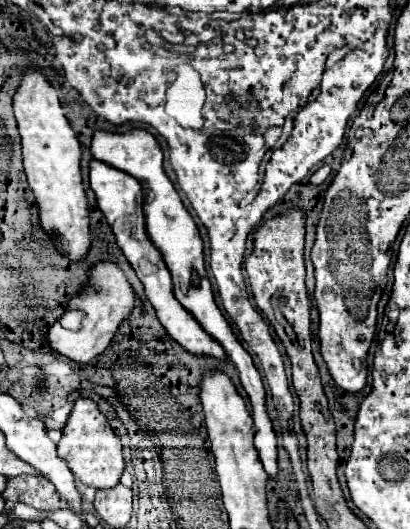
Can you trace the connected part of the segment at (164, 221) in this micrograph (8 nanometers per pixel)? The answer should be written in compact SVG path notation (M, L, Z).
M132 128L126 132L106 132L106 130L96 130L92 136L92 144L90 144L90 152L94 158L134 176L142 188L146 192L154 194L154 200L150 202L150 208L144 208L144 216L146 216L146 232L150 236L150 240L154 242L154 246L160 250L170 274L172 274L172 282L174 282L174 296L176 300L194 316L198 318L198 324L226 350L226 354L232 358L232 362L238 368L240 374L240 382L246 390L246 394L250 396L252 402L252 418L254 418L254 426L256 426L256 438L254 444L258 448L258 454L262 458L264 470L276 478L278 466L276 466L276 434L272 430L272 422L266 414L266 406L264 406L264 384L262 378L252 362L252 356L244 350L244 346L240 344L240 340L236 338L232 326L228 324L228 320L222 316L220 308L214 302L214 292L212 292L212 284L206 276L206 266L204 266L204 242L200 238L198 226L194 222L194 218L188 214L188 210L184 208L174 184L170 182L170 178L166 176L164 168L162 168L162 150L158 140L144 128Z

